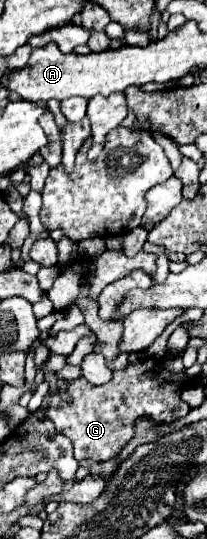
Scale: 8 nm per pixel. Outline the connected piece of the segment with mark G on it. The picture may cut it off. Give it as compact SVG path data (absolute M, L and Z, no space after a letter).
M154 358L126 366L124 370L116 370L114 378L104 386L92 386L82 376L74 382L68 382L68 394L72 396L70 404L62 402L62 394L56 390L58 378L54 374L46 374L46 382L50 384L52 402L46 410L46 416L54 422L60 434L72 440L76 460L88 458L92 462L106 462L116 458L120 448L132 438L136 420L144 414L154 422L174 422L190 412L188 404L180 398L182 388L186 388L186 374L168 372Z

